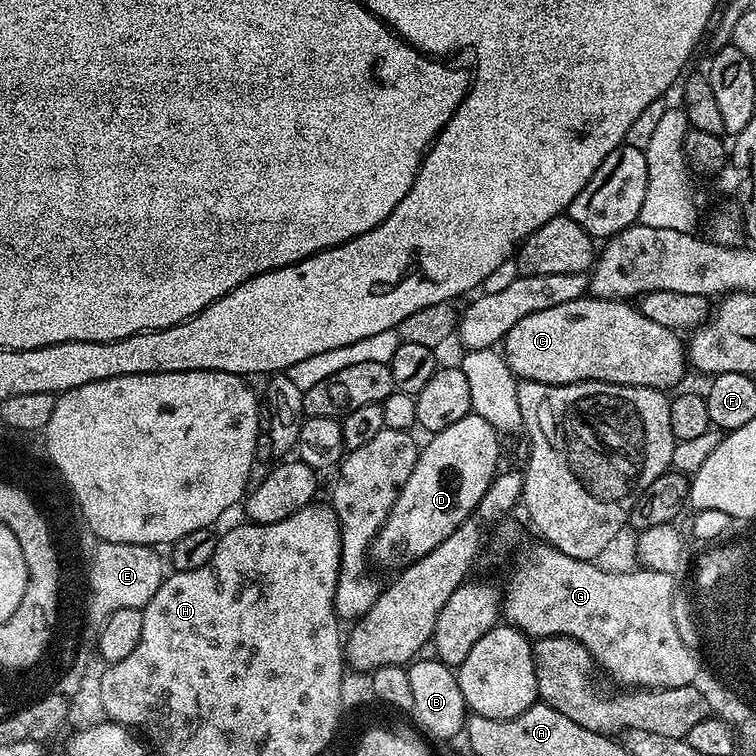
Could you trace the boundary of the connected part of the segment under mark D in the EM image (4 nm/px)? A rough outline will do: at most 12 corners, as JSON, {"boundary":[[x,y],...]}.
{"boundary":[[481,416],[431,433],[371,559],[399,570],[465,524],[501,467]]}

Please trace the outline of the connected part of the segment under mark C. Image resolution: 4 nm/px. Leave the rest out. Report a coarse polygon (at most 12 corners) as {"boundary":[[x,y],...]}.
{"boundary":[[591,294],[526,314],[502,355],[520,380],[669,390],[686,344]]}

